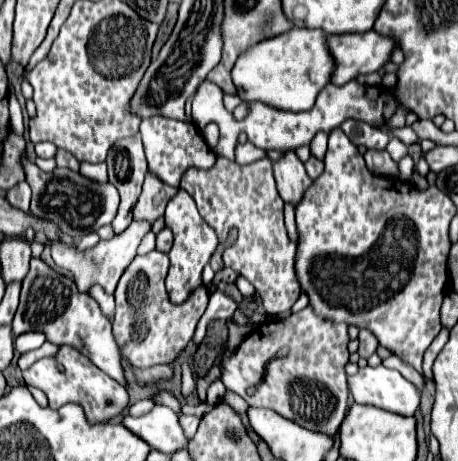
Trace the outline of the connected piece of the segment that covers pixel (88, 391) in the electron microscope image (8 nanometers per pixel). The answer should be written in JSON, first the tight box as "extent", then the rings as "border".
{"extent":[23,346,129,424],"border":[[[61,346],[55,356],[41,358],[29,370],[25,370],[23,378],[27,384],[31,384],[47,394],[49,406],[53,410],[59,410],[63,404],[69,404],[69,402],[81,404],[85,408],[85,416],[91,424],[101,424],[111,418],[117,418],[129,406],[127,390],[121,384],[117,384],[111,376],[107,376],[103,370],[95,368],[95,364],[91,364],[91,360],[81,356],[81,352],[77,348]]]}

